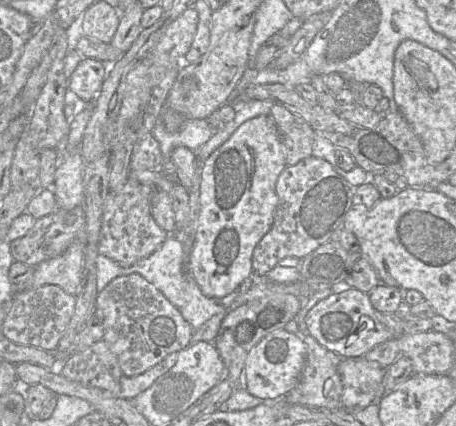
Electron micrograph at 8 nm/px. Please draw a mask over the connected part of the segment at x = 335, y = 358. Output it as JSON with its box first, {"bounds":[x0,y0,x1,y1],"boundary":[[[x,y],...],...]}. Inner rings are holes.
{"bounds":[285,335,346,410],"boundary":[[[304,335],[307,347],[306,362],[297,385],[285,396],[288,404],[302,404],[310,407],[325,407],[332,410],[346,410],[341,402],[342,383],[338,366],[343,359],[340,355],[319,344],[311,335]]]}

